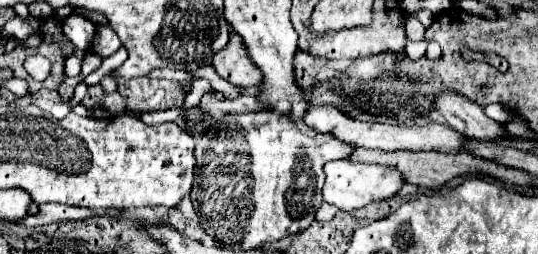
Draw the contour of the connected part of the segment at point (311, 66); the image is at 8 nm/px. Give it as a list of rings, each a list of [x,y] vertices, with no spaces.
[[[300,49],[296,51],[296,55],[294,55],[294,75],[296,75],[296,83],[298,83],[300,89],[306,91],[306,89],[314,87],[322,61],[326,63],[326,59],[322,59],[322,57],[316,57],[316,55],[300,51]]]

